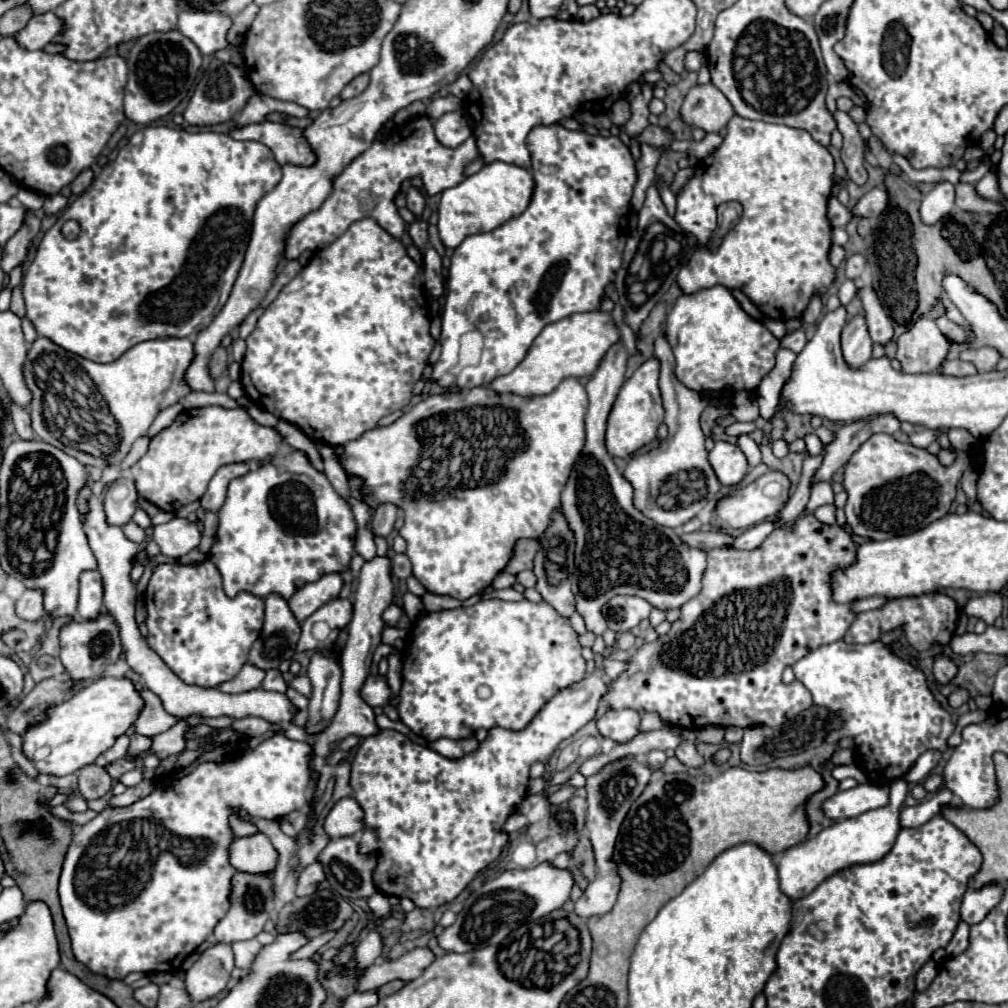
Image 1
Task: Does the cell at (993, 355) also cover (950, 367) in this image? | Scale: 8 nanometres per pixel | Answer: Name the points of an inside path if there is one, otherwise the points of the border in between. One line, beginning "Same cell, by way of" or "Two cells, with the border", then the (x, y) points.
Two cells, with the border (960, 358), (961, 360), (972, 362), (975, 365), (975, 368), (978, 370), (978, 373)

